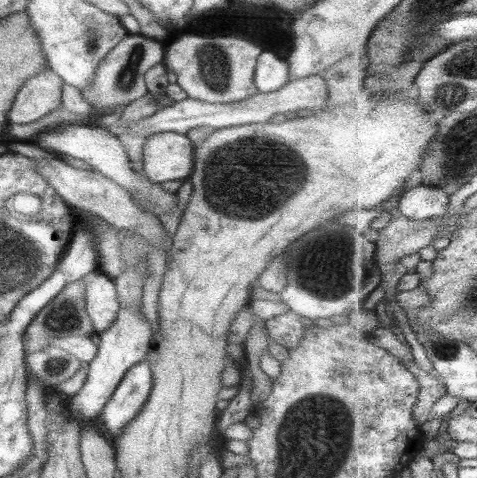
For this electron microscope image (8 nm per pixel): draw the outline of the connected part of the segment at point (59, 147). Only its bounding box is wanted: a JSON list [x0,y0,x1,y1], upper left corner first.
[31,126,177,217]

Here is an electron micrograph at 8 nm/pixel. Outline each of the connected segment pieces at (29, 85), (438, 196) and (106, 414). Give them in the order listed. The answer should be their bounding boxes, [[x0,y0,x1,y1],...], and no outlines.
[[6,68,62,124],[399,184,450,222],[100,360,151,437]]

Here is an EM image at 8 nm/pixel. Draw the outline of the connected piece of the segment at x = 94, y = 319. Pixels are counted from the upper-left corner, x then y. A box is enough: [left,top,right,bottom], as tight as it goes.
[84,273,120,333]

